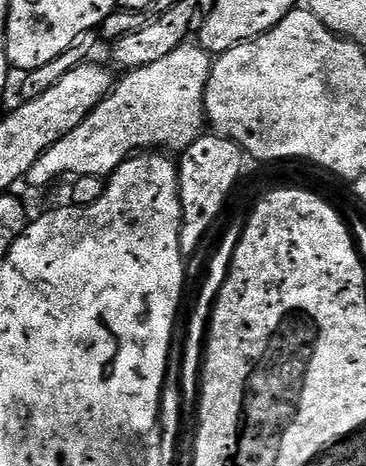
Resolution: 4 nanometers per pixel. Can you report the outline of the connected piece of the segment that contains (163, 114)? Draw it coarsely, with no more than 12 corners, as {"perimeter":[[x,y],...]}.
{"perimeter":[[187,41],[121,83],[27,182],[111,176],[206,131],[213,62]]}

